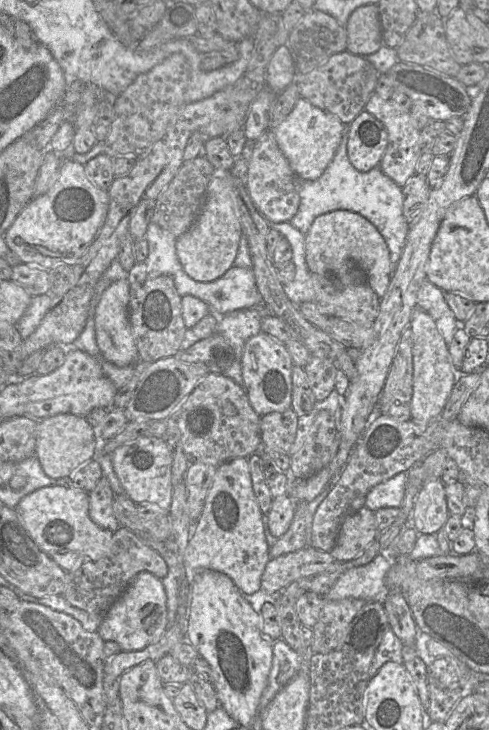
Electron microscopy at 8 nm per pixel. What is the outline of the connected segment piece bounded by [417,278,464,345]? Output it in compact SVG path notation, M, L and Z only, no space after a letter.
M426 278L417 293L417 306L432 317L447 345L453 340L456 330L464 327L446 303L444 292Z

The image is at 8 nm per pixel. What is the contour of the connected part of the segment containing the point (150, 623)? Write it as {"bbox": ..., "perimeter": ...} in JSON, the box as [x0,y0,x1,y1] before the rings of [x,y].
{"bbox":[98,572,167,651],"perimeter":[[[140,572],[103,616],[98,633],[105,641],[117,642],[122,651],[142,650],[157,642],[167,628],[167,597],[161,579]]]}

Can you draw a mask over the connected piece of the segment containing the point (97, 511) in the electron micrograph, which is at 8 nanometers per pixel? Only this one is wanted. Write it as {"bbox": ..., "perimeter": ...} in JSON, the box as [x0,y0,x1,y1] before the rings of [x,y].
{"bbox":[89,477,119,532],"perimeter":[[[101,477],[89,495],[89,517],[99,527],[115,532],[119,522],[114,514],[114,493],[108,480]]]}

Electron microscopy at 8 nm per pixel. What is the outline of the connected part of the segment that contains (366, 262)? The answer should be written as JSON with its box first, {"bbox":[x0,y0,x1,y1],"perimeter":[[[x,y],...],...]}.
{"bbox":[305,210,391,298],"perimeter":[[[335,210],[318,216],[305,235],[306,264],[311,273],[330,275],[338,280],[337,275],[342,273],[348,264],[355,264],[365,274],[366,281],[379,298],[386,293],[391,277],[388,247],[377,228],[366,218],[349,210]]]}

